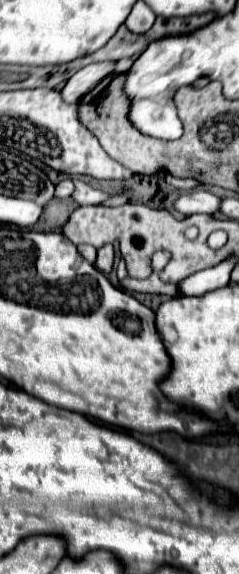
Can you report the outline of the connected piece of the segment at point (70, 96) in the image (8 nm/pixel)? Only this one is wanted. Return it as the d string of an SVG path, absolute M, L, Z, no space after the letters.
M108 60L108 62L94 62L94 64L88 64L84 66L82 70L78 70L64 86L62 90L62 98L66 102L80 102L88 92L92 92L102 78L110 76L116 68L116 62L114 60Z

